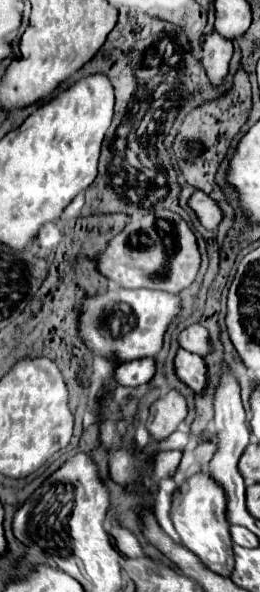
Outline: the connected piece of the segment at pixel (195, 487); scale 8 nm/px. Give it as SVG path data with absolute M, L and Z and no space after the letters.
M199 472L191 476L189 480L189 490L175 492L173 498L179 498L181 504L171 504L171 520L175 530L179 532L183 544L207 566L211 572L221 574L221 576L231 576L233 574L233 542L229 536L229 524L225 520L225 492L213 482L205 472Z

